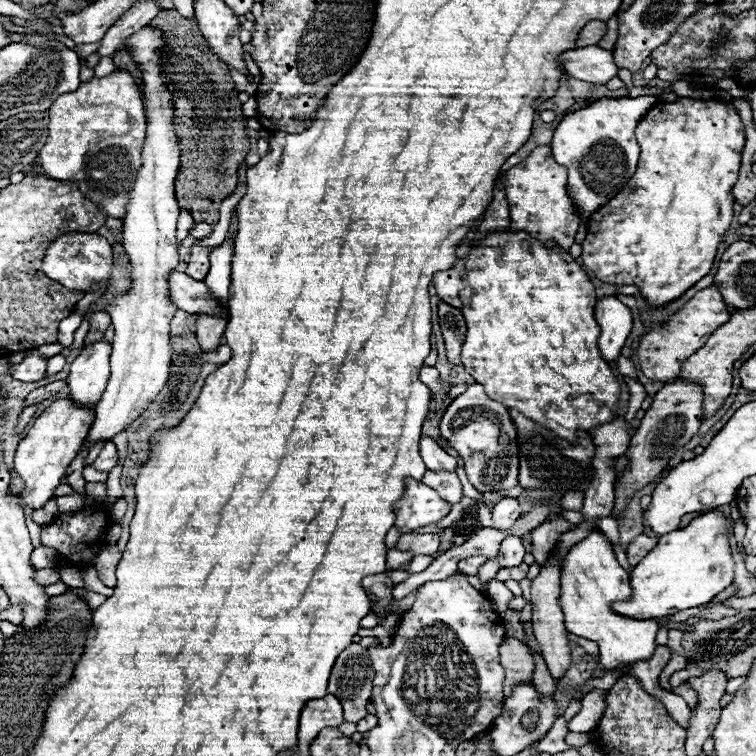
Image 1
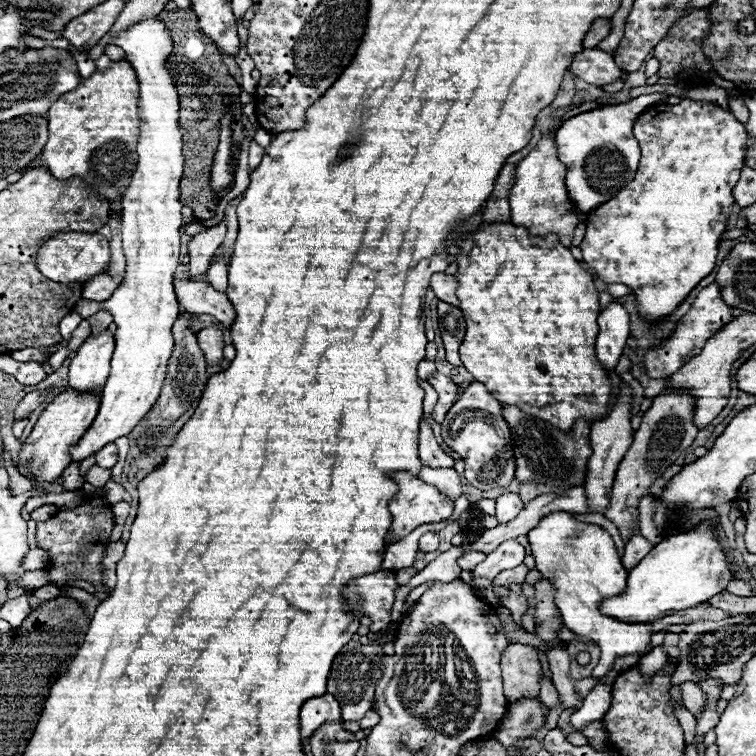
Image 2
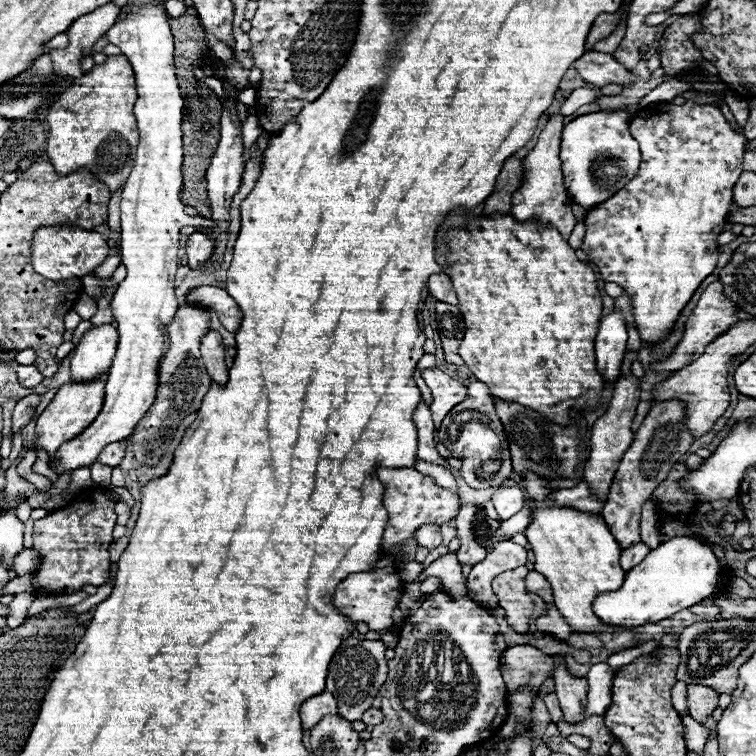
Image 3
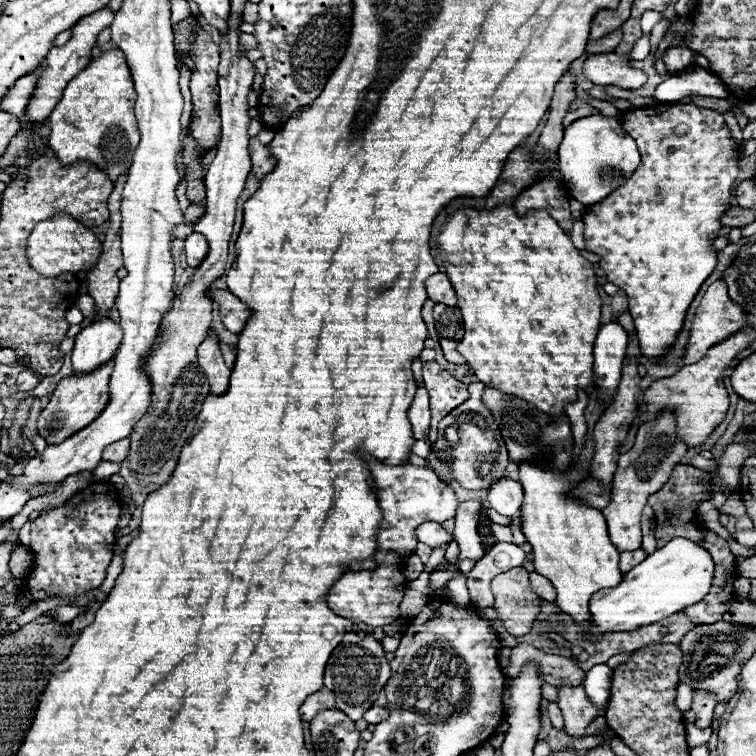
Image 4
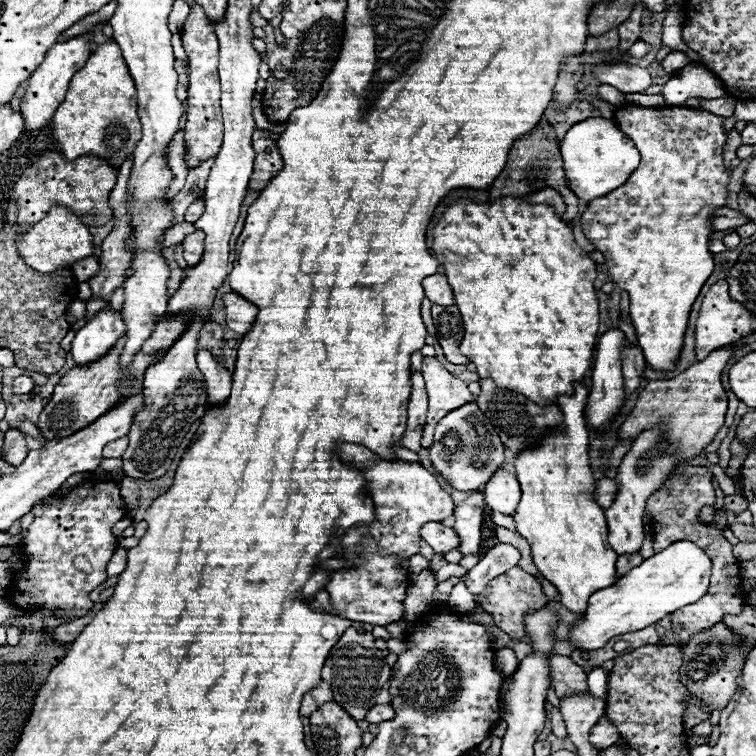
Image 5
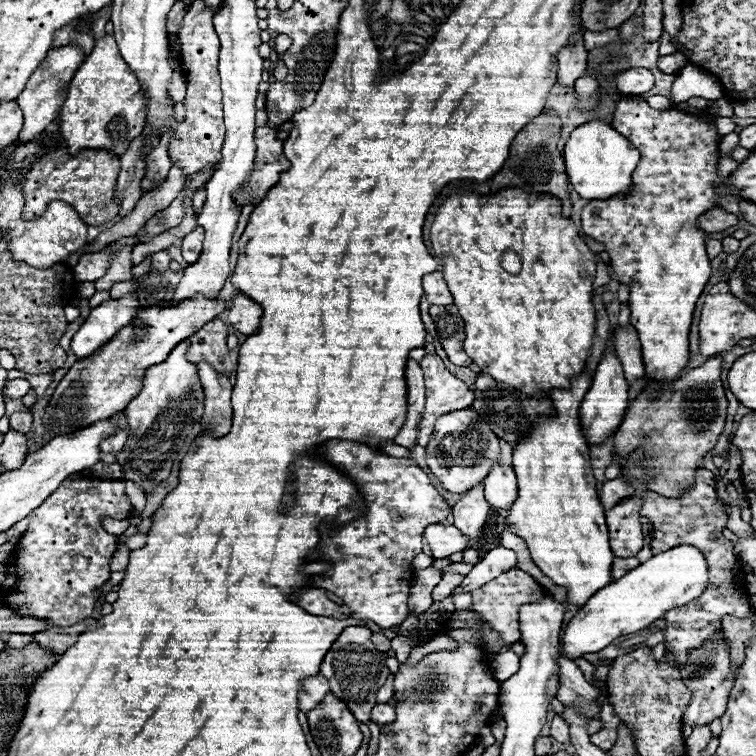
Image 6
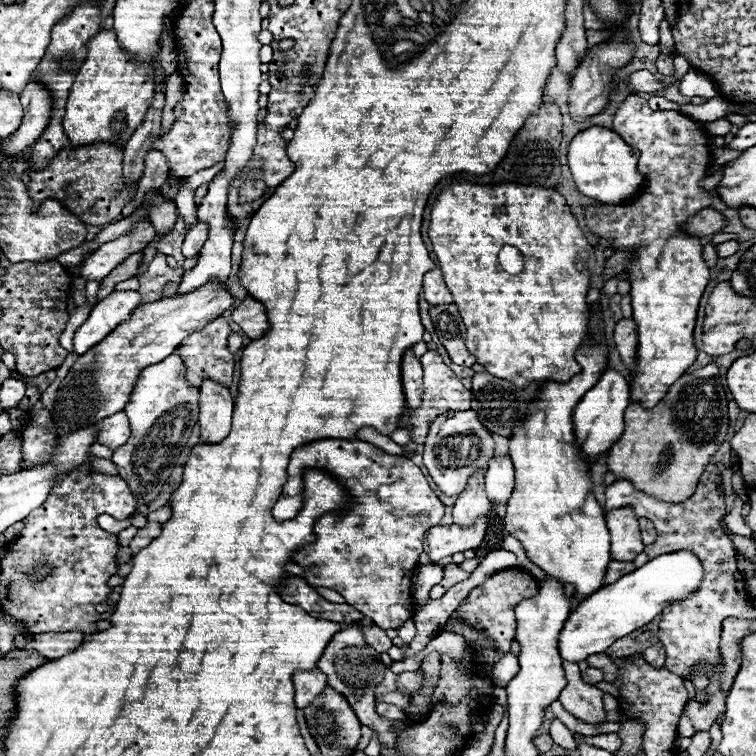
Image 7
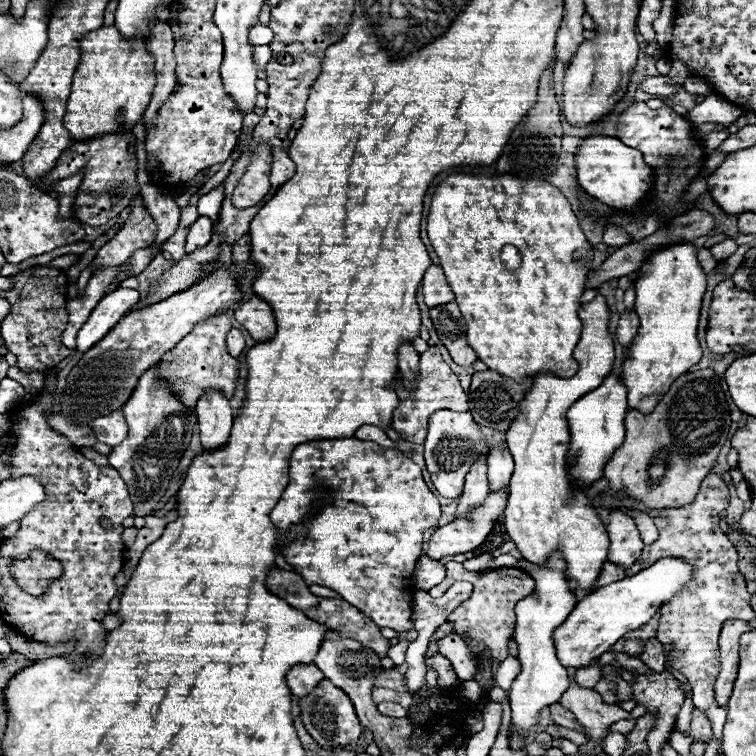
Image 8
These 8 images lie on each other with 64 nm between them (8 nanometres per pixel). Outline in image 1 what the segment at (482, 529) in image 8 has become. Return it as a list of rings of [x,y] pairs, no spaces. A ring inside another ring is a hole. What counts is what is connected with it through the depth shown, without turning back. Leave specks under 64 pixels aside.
[[[402,534],[398,540],[400,550],[410,550],[412,554],[434,554],[438,550],[438,534]]]

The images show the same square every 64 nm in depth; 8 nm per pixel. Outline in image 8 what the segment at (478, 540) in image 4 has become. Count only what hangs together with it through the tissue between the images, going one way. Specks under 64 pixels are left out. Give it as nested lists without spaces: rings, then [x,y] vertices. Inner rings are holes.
[[[478,456],[476,462],[472,464],[470,472],[466,474],[466,484],[464,484],[464,492],[462,492],[462,496],[460,496],[460,504],[458,504],[456,514],[458,514],[458,516],[468,514],[472,508],[480,506],[486,496],[488,496],[486,458],[484,458],[484,456]]]

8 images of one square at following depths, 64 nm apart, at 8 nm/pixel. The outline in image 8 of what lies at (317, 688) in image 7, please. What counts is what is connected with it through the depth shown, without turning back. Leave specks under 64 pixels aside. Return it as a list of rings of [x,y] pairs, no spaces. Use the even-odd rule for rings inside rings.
[[[296,664],[286,674],[286,682],[296,698],[304,698],[322,678],[324,674],[316,668],[316,664]]]

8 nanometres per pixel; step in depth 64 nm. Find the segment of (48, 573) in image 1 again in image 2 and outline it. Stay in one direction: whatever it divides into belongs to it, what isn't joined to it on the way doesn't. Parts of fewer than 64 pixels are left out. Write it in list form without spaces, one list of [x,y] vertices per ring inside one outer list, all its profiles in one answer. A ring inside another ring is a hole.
[[[46,570],[28,571],[17,581],[19,586],[34,590],[49,583],[50,579],[48,578],[48,572]]]

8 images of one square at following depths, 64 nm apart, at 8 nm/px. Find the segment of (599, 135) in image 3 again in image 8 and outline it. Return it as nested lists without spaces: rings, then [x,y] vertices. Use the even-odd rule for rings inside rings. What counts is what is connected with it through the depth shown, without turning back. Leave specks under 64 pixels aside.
[[[590,136],[584,138],[576,152],[576,178],[586,194],[620,210],[638,210],[652,190],[652,168],[644,162],[642,154],[628,148],[618,138]]]

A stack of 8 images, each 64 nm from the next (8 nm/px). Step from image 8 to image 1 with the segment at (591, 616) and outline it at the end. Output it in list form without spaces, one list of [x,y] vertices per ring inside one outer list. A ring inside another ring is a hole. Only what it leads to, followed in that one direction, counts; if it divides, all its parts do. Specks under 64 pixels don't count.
[[[710,510],[686,528],[660,536],[654,550],[630,572],[632,596],[626,604],[612,604],[612,610],[620,616],[634,620],[654,620],[672,616],[680,610],[708,604],[716,594],[732,584],[734,560],[730,554],[730,542],[726,534],[726,518],[718,510]]]

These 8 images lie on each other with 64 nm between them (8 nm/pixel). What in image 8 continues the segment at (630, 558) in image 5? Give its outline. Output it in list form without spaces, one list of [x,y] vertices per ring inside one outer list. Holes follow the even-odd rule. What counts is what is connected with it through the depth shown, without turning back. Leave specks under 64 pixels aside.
[[[606,562],[602,566],[602,572],[600,572],[598,580],[596,580],[596,586],[606,586],[606,584],[612,584],[612,582],[618,582],[618,580],[622,580],[626,576],[624,572],[626,570],[622,566],[616,566],[612,562]]]

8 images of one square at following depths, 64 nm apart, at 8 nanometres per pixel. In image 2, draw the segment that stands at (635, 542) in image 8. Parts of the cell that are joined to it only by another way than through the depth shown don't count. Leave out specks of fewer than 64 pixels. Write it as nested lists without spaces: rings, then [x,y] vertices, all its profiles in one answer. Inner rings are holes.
[[[686,392],[660,394],[654,398],[650,410],[642,418],[640,428],[634,432],[634,444],[630,446],[630,450],[626,452],[624,460],[618,466],[610,494],[610,506],[604,510],[604,516],[616,524],[624,544],[634,536],[634,522],[638,518],[640,500],[650,494],[650,486],[660,478],[660,474],[666,472],[666,468],[670,468],[676,462],[680,452],[686,452],[686,448],[694,442],[698,428],[692,424],[692,412],[694,400],[690,394]]]

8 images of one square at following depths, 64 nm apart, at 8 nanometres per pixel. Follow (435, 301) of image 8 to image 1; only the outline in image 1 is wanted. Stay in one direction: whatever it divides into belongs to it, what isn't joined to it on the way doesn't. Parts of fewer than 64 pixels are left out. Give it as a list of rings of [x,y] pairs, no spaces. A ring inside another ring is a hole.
[[[458,260],[456,266],[452,270],[446,270],[446,272],[436,272],[434,274],[434,288],[436,288],[436,294],[446,302],[446,304],[452,304],[454,308],[462,308],[462,302],[458,298],[458,292],[460,288],[464,288],[462,284],[462,262]]]

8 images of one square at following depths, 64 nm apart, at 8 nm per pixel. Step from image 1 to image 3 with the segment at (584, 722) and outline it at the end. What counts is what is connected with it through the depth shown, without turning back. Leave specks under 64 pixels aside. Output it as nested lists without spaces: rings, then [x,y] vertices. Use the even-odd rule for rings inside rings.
[[[534,472],[524,474],[524,484],[528,490],[528,502],[532,504],[532,522],[524,532],[534,554],[534,570],[546,576],[554,590],[554,604],[566,618],[572,630],[598,634],[606,648],[628,650],[634,646],[634,630],[612,628],[602,624],[592,612],[592,600],[606,590],[616,590],[624,582],[624,570],[620,568],[620,546],[610,534],[604,518],[594,512],[580,512],[576,508],[548,506],[546,498],[554,494],[550,482]],[[606,662],[594,664],[586,674],[588,680],[588,704],[584,712],[586,718],[590,718],[592,714],[602,716],[608,710],[612,678],[614,678],[614,670]]]

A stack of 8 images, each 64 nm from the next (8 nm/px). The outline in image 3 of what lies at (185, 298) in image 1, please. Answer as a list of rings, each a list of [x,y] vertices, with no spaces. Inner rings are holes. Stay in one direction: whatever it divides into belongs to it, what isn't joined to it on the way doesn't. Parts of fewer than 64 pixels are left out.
[[[198,286],[198,288],[188,290],[186,298],[190,302],[200,304],[200,306],[212,308],[218,314],[222,326],[228,332],[236,332],[240,328],[242,310],[240,310],[240,306],[236,304],[236,300],[226,290],[214,288],[214,286]]]

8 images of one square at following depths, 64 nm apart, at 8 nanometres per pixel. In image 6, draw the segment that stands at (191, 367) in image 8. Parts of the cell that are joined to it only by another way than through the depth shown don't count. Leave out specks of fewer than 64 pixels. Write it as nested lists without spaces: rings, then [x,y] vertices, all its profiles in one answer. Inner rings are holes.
[[[216,318],[188,338],[190,346],[186,350],[186,358],[196,368],[200,362],[208,362],[216,372],[230,376],[232,364],[230,364],[230,350],[226,346],[226,338],[228,338],[228,326],[226,322]]]

